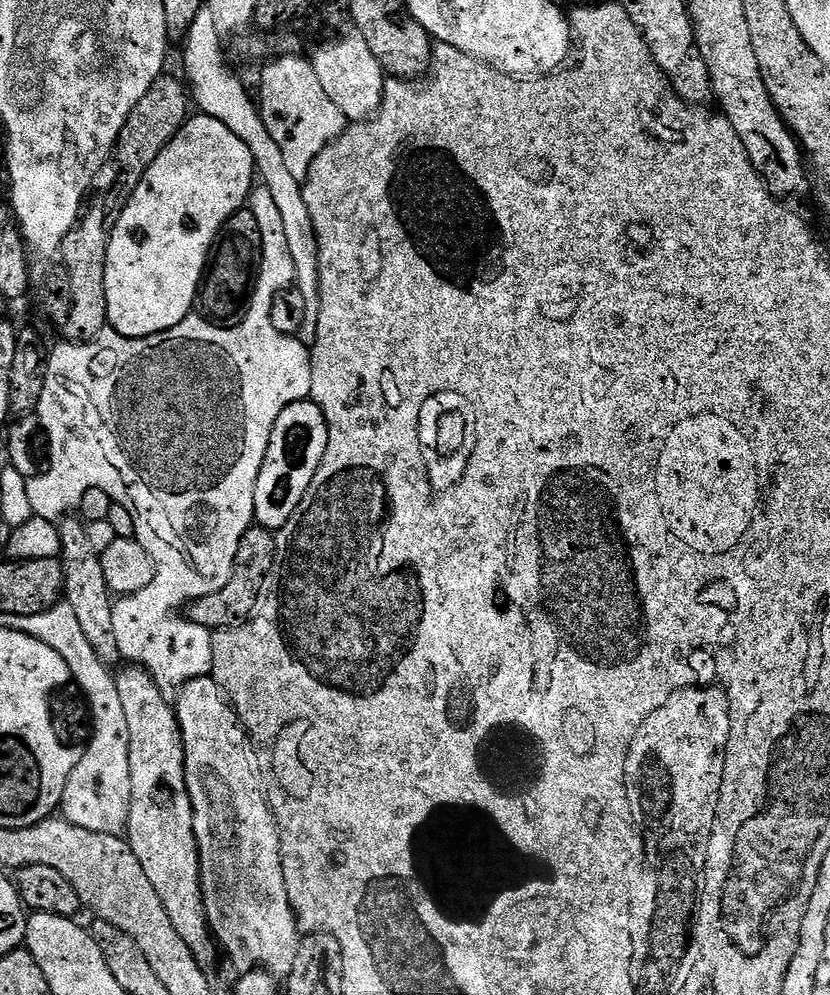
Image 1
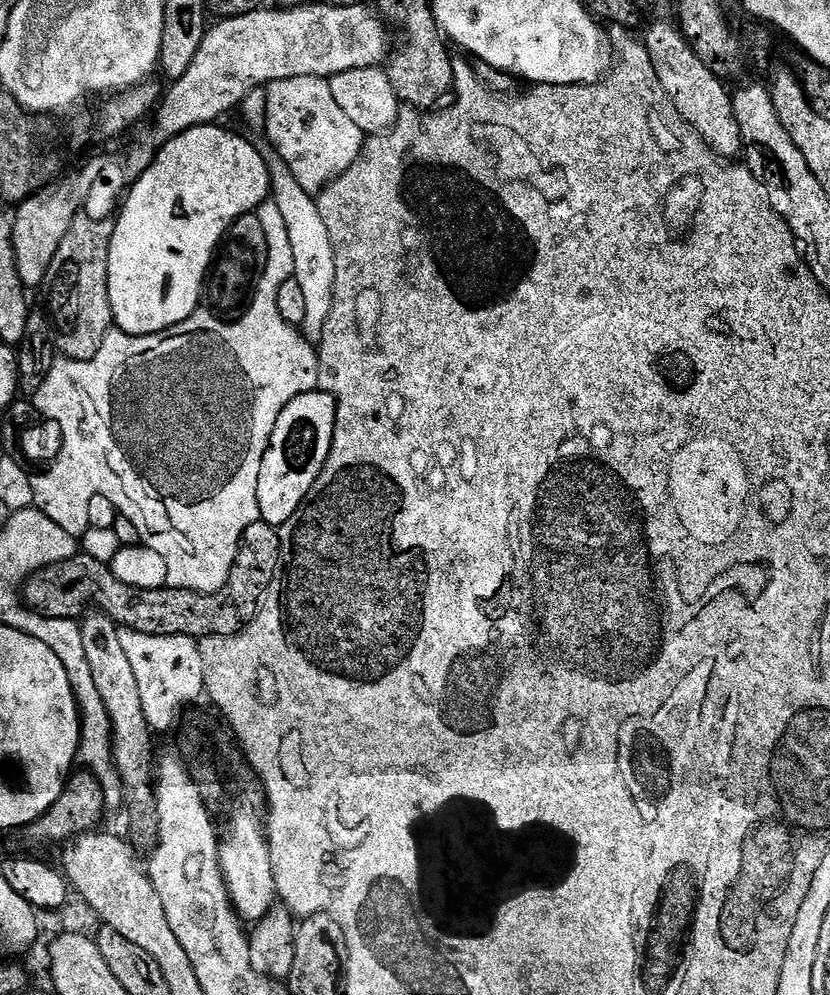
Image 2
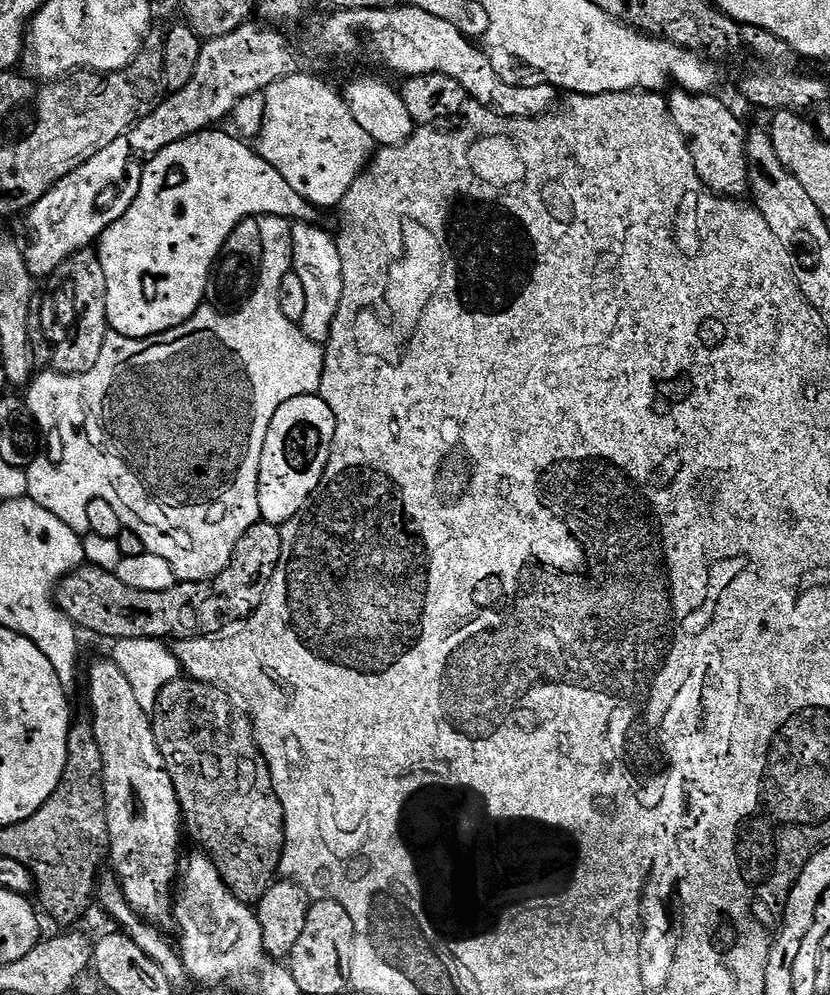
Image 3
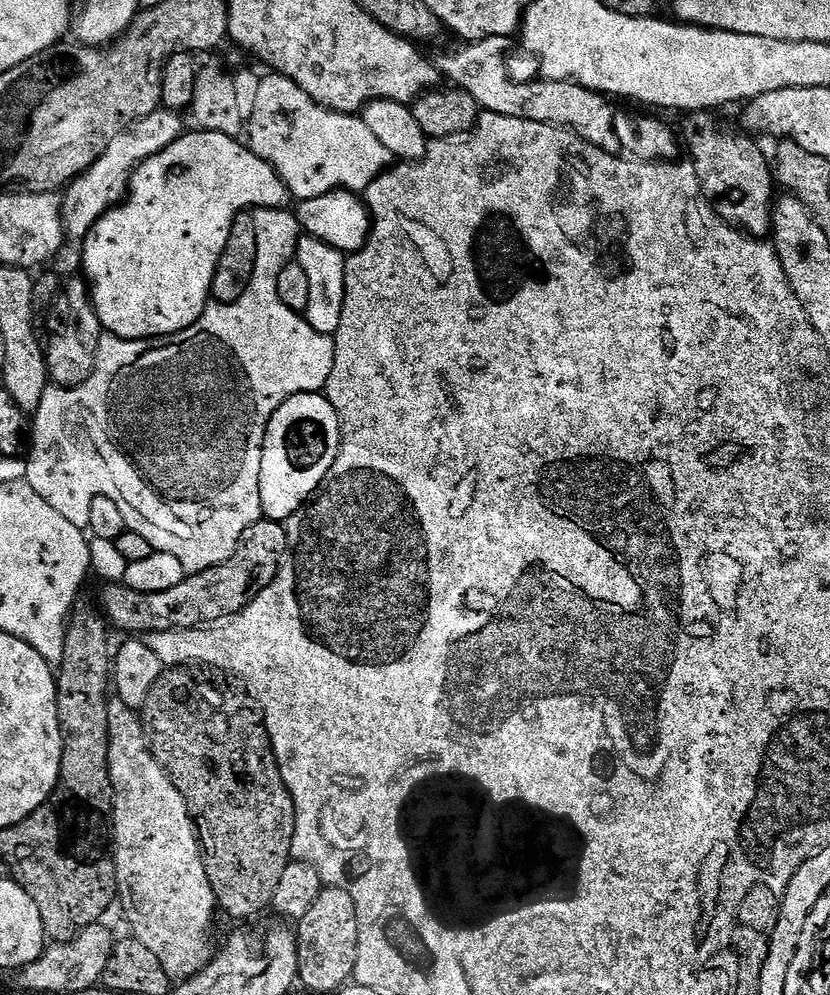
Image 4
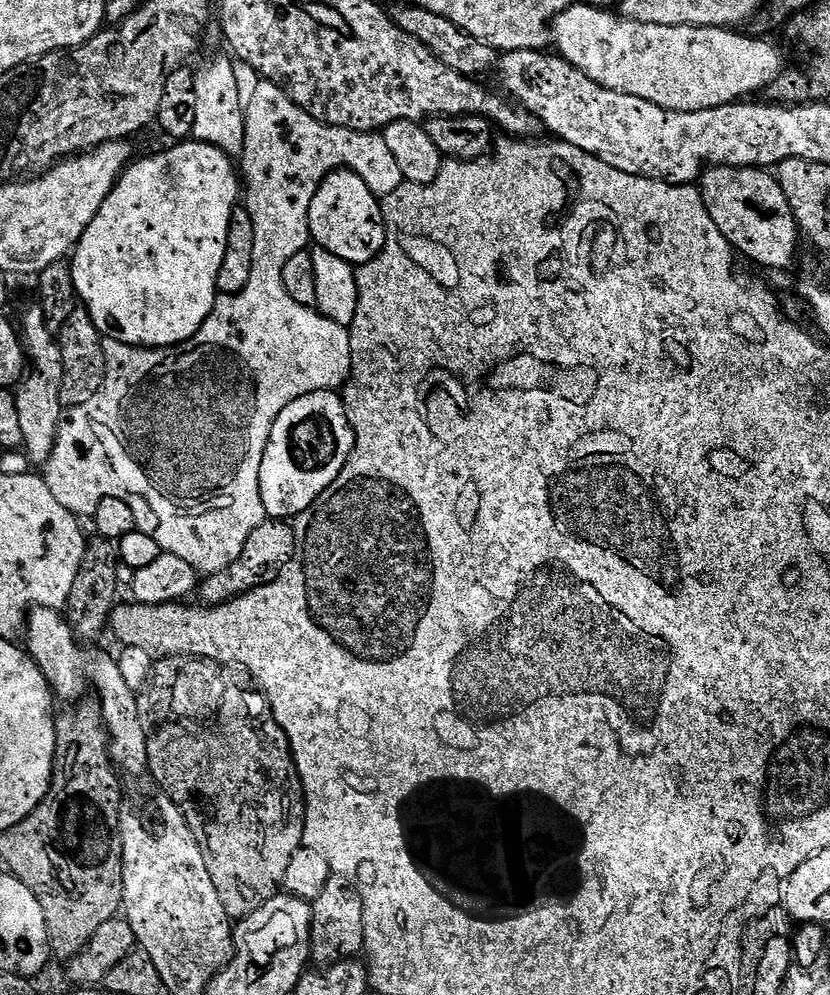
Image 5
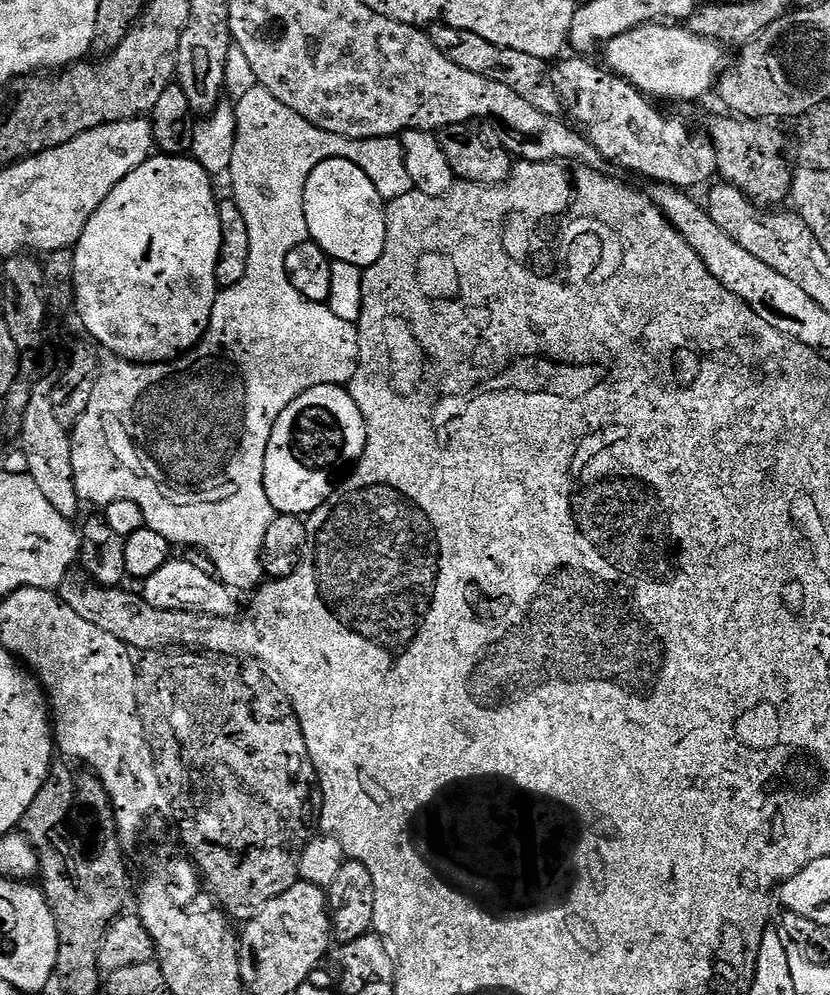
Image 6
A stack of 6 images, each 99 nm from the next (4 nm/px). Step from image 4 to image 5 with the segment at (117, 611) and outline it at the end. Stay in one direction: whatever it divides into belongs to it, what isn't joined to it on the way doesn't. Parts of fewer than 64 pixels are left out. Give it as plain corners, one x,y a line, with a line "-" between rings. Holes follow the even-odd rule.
266,518
250,538
246,538
246,546
242,554
226,570
213,572
203,577
198,588
198,596
208,606
227,604
235,596
243,596
244,593
261,588
263,584
274,582
280,576
280,571
292,560
296,553
296,530
291,523

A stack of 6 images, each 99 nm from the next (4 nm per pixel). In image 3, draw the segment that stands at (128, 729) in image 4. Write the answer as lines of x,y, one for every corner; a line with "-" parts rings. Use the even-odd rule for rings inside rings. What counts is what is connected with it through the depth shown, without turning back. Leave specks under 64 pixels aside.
111,658
105,660
96,660
92,664
92,669
88,672
88,700
92,703
92,716
90,727
94,738
98,742
98,750
102,750
102,766
104,767
104,797
106,798
106,818
108,819
108,846
110,849
110,868
114,871
115,879
120,881
120,889
124,892
126,902
130,902
130,906
140,916
144,917
149,924
164,926
164,923
171,921
174,916
174,885
178,880
178,869
182,863
182,851
180,852
180,824
182,828
182,813
180,811
180,803
178,802
178,794
174,790
174,782
170,778
170,774
166,770
166,762
162,758
162,754
158,750
158,742
154,738
154,730
152,729
152,717
149,709
144,709
144,704
140,701
140,696
136,693
133,677
127,676
122,669
118,667
116,661

